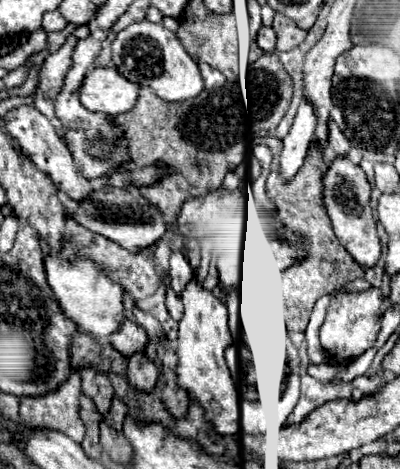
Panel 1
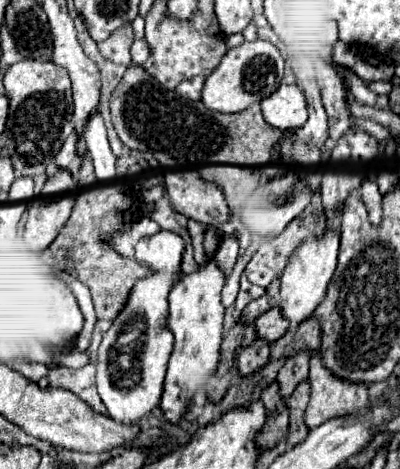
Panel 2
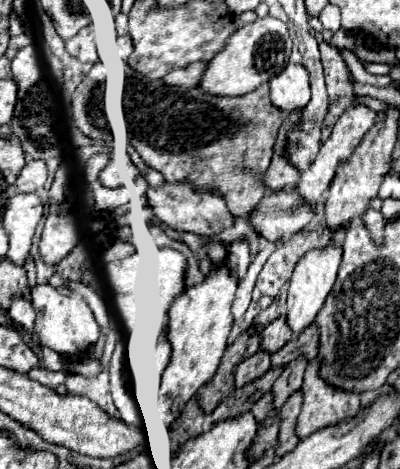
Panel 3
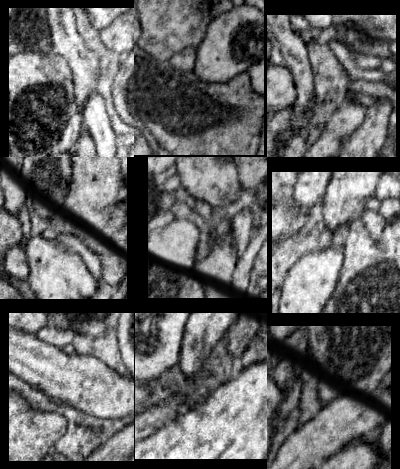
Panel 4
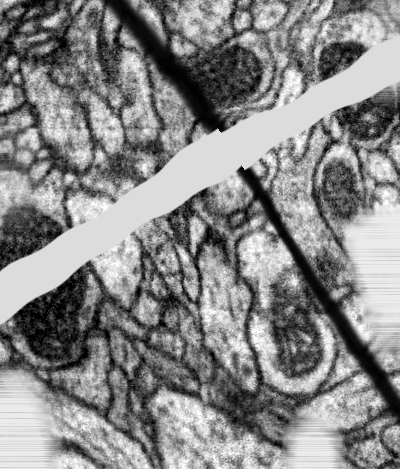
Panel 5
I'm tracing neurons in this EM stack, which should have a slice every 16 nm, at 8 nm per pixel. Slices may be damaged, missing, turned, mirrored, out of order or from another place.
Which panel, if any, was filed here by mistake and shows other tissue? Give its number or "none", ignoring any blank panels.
none

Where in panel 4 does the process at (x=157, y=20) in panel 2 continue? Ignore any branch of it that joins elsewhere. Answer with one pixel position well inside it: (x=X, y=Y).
(x=171, y=19)

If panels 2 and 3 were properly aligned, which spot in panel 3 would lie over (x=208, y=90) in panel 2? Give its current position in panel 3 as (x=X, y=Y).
(x=208, y=74)

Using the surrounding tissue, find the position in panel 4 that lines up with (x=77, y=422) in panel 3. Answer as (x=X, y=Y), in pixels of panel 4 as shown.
(x=84, y=383)

